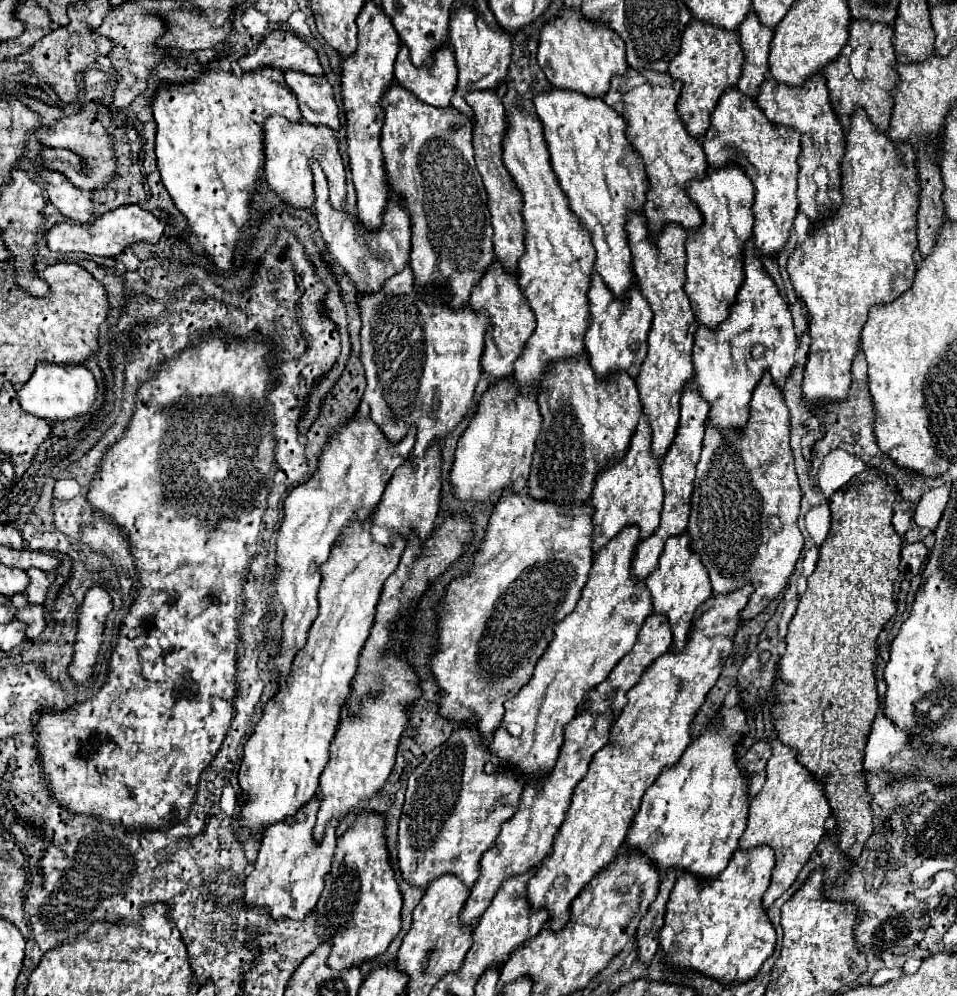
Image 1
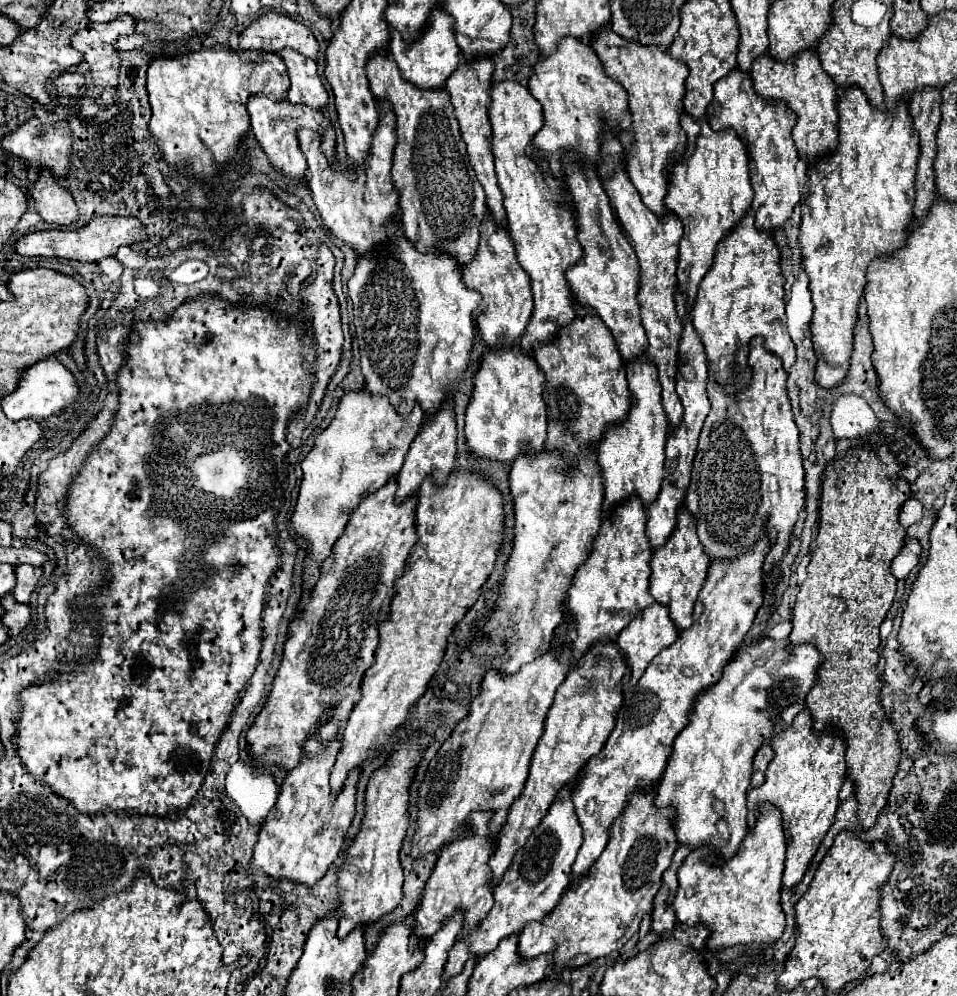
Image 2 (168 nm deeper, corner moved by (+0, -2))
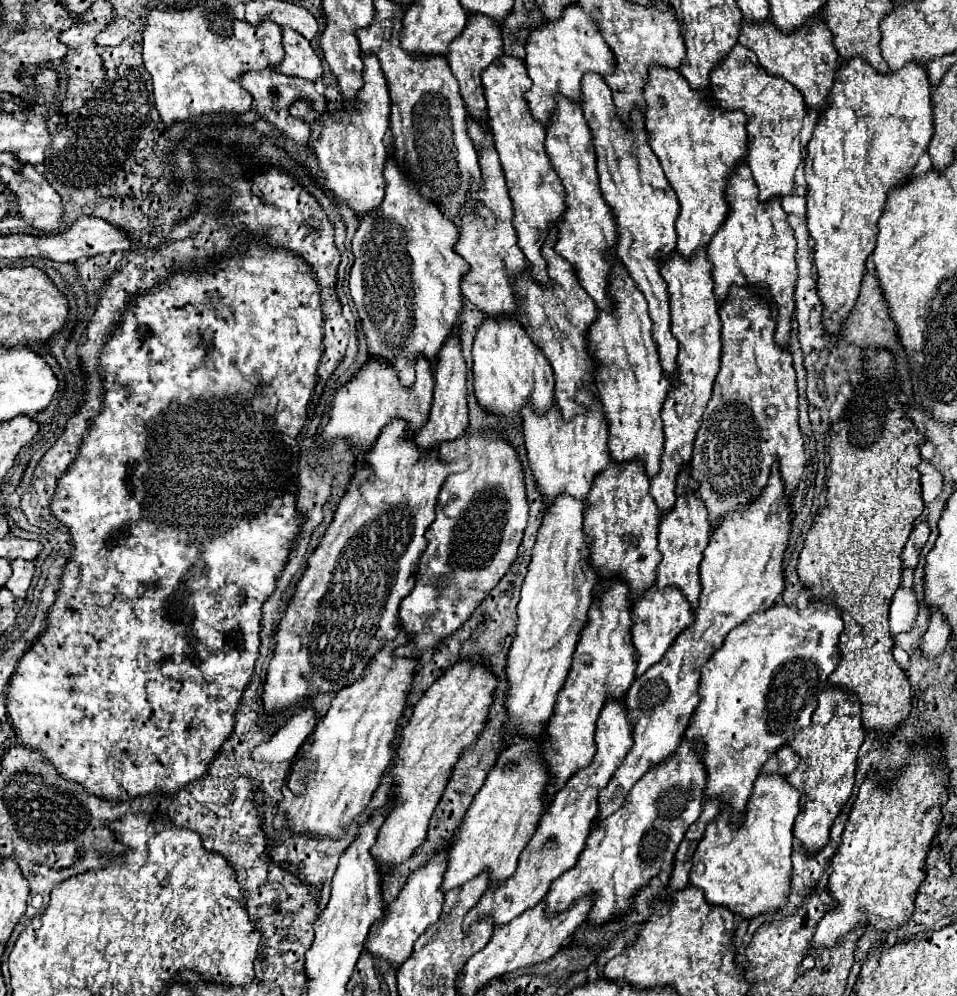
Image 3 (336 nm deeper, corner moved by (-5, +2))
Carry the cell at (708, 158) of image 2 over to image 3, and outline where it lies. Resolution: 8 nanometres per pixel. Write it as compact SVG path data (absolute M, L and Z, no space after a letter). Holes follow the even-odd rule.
M659 64L649 66L649 78L643 90L647 100L647 114L645 114L645 128L649 134L649 146L653 154L659 158L659 164L675 190L681 210L675 222L677 228L677 252L683 256L691 256L697 248L709 244L711 236L723 224L729 206L725 200L725 186L731 170L747 158L747 130L741 110L723 110L709 90L693 90L687 80L679 74L679 70L665 68Z

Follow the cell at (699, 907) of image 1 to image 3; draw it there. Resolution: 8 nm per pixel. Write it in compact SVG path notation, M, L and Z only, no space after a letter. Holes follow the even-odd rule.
M761 774L755 780L755 792L747 802L745 820L733 828L729 806L721 808L707 826L695 854L689 882L703 890L709 904L727 906L731 912L753 918L779 910L789 894L793 822L799 814L801 792L785 776Z

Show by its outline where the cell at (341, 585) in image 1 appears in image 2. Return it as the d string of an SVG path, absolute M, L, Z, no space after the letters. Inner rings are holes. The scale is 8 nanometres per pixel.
M390 480L390 484L386 484L384 488L380 488L378 492L366 496L362 500L362 504L358 508L354 508L350 512L350 520L348 520L348 526L344 530L344 534L336 540L336 544L332 546L332 554L326 558L326 562L322 564L322 576L314 588L314 596L312 596L312 602L306 604L306 608L302 608L302 612L290 622L290 632L288 632L288 640L284 644L284 656L282 656L282 662L280 662L280 668L276 672L276 678L274 678L274 686L272 686L272 692L266 700L266 706L262 708L262 712L256 716L254 724L250 726L248 734L246 734L246 742L248 742L248 748L250 748L250 754L254 760L258 760L262 766L270 766L270 764L276 764L278 768L284 768L284 770L292 770L300 764L300 758L304 756L304 742L310 738L310 736L320 736L322 738L322 744L324 746L330 746L330 742L340 734L340 726L342 726L342 720L346 720L350 716L350 710L354 708L354 704L358 702L358 696L360 696L360 680L362 680L362 672L374 662L374 650L378 646L378 622L386 620L388 618L388 606L390 606L390 600L394 596L394 580L398 576L402 576L404 568L406 568L406 560L408 560L408 554L410 554L410 548L416 544L416 532L414 532L414 496L406 502L406 504L400 504L396 506L394 504L394 480ZM324 712L330 712L332 716L322 722L322 714Z

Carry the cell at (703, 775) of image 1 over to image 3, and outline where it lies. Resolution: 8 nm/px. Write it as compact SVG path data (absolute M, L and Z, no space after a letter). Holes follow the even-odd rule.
M827 598L827 600L813 600L813 602L807 604L805 610L799 610L799 608L793 606L793 604L779 602L779 604L773 606L771 610L753 614L747 622L743 622L743 624L737 626L737 628L733 628L733 630L727 634L723 646L721 646L721 648L711 656L711 660L703 666L703 670L701 670L701 684L699 684L701 702L699 702L695 714L693 714L693 720L691 720L691 724L689 724L689 728L687 728L687 732L685 732L685 738L687 738L689 742L695 742L695 740L703 742L703 746L705 746L705 758L703 758L703 762L705 762L707 776L709 776L709 778L707 778L707 792L705 792L705 794L707 794L707 796L719 796L723 804L729 804L731 810L733 810L733 820L735 820L735 822L741 822L741 820L743 820L745 804L747 804L749 796L753 794L753 782L755 782L755 778L759 776L763 764L777 752L777 748L789 744L789 740L793 740L795 732L799 732L801 728L805 728L807 724L811 724L811 714L813 714L815 708L817 708L817 700L819 700L821 692L825 692L825 688L827 688L827 678L829 678L829 674L831 674L831 672L837 668L837 664L839 664L839 648L837 648L837 644L839 644L839 634L841 634L841 632L843 632L843 620L841 620L839 608L837 608L829 598Z

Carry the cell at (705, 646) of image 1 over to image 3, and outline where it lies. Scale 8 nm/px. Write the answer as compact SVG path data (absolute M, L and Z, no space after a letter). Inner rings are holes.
M773 466L763 492L751 504L741 504L737 510L723 514L721 522L713 528L709 546L699 564L701 594L693 624L677 636L675 644L667 650L667 656L663 656L651 672L637 678L627 690L625 702L629 706L629 718L635 722L633 748L609 780L607 788L599 792L599 818L615 812L647 768L661 762L667 754L673 754L681 744L685 728L699 704L699 670L713 652L721 648L727 632L743 624L751 614L775 606L777 598L783 594L783 558L791 534L789 518L791 500L785 496L779 466Z

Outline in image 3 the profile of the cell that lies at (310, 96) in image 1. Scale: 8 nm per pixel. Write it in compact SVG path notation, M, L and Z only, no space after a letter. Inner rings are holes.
M283 28L283 50L285 56L277 64L275 70L289 74L289 76L301 76L307 80L321 78L321 60L313 52L307 38L303 38L293 28Z

